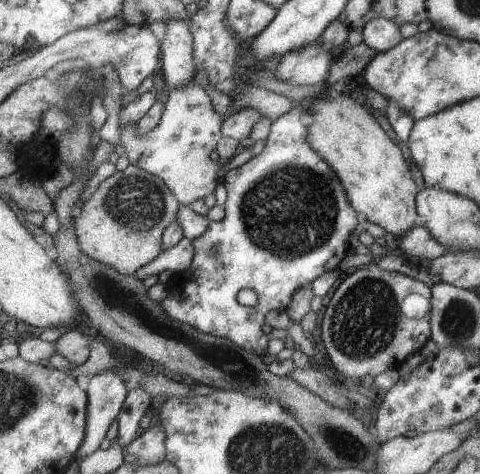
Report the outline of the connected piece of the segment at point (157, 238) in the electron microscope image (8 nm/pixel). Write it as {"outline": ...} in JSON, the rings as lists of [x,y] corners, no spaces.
{"outline":[[[130,163],[122,172],[103,180],[97,192],[82,205],[81,213],[74,224],[79,246],[83,254],[93,260],[111,266],[121,274],[133,276],[139,268],[143,268],[163,252],[164,232],[177,220],[179,206],[177,196],[169,190],[167,183],[161,177]]]}

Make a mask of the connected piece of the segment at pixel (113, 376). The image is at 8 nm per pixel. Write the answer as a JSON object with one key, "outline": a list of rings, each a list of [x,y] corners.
{"outline":[[[115,368],[91,377],[88,388],[89,408],[88,436],[77,457],[94,454],[101,448],[111,424],[118,420],[129,394],[127,380],[115,372]]]}

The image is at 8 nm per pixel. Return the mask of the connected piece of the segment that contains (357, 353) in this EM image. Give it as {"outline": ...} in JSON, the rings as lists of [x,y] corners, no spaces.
{"outline":[[[377,261],[370,262],[367,266],[348,275],[334,292],[331,304],[326,307],[325,320],[322,321],[321,326],[322,339],[335,368],[347,377],[360,379],[371,375],[374,378],[386,370],[397,370],[408,356],[414,352],[420,352],[425,342],[431,340],[432,316],[431,314],[409,316],[407,312],[403,312],[405,300],[413,294],[423,296],[427,302],[431,300],[431,288],[427,284],[403,274],[387,272],[381,269]]]}

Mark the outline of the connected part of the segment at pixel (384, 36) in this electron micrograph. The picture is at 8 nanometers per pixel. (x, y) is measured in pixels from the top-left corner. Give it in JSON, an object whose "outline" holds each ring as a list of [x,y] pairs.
{"outline":[[[380,17],[370,21],[363,29],[363,42],[378,52],[393,49],[403,41],[399,24]]]}

